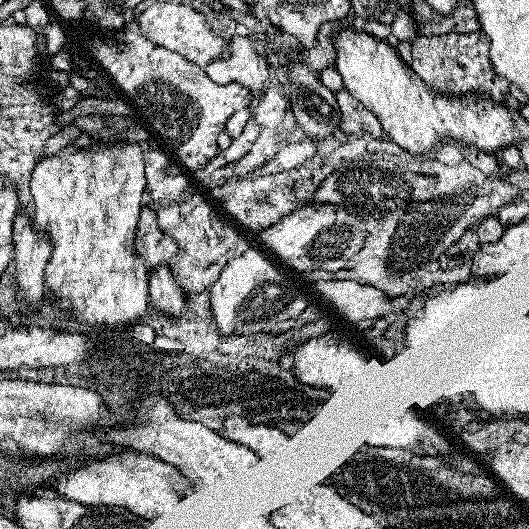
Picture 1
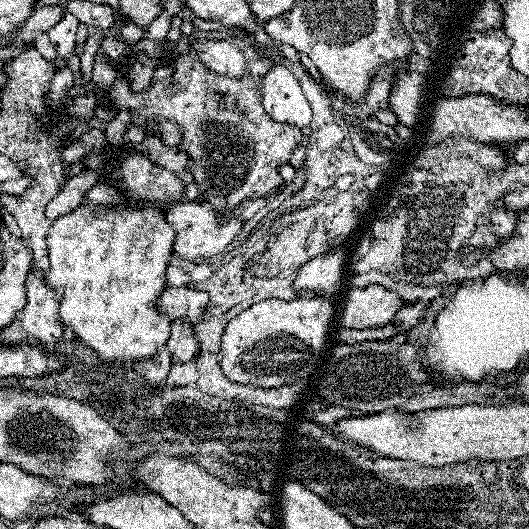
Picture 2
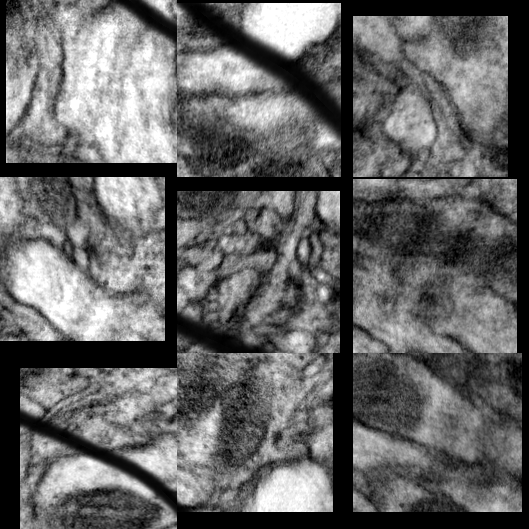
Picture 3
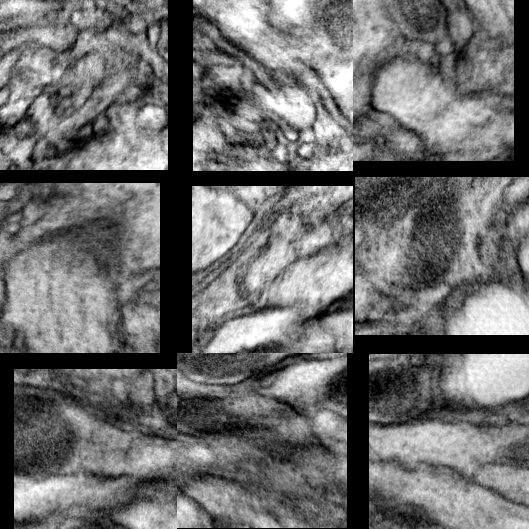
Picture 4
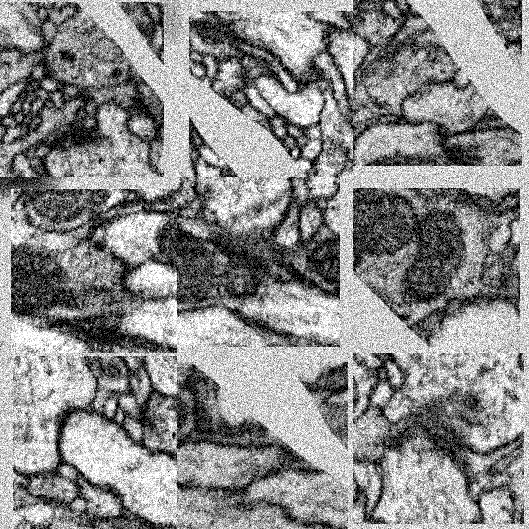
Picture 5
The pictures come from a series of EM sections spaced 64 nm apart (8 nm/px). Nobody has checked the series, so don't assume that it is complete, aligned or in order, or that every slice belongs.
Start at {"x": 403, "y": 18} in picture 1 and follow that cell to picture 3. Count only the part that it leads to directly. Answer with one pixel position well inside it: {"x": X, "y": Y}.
{"x": 79, "y": 235}

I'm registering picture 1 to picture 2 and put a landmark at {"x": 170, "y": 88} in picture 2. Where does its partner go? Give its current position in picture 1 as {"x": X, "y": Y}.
{"x": 114, "y": 65}

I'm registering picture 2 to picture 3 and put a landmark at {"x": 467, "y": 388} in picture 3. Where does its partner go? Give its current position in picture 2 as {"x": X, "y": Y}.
{"x": 130, "y": 425}

